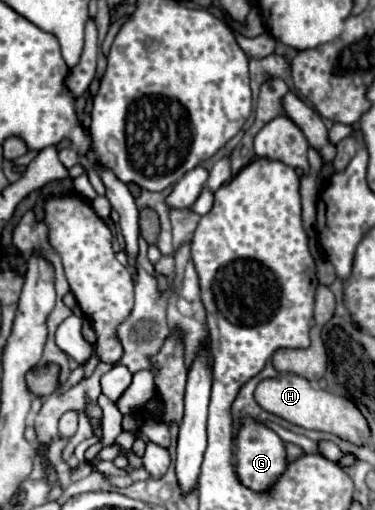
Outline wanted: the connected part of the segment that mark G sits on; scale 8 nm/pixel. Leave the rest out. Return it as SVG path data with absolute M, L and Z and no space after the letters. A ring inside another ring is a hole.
M244 418L238 434L238 480L254 492L268 492L284 474L286 464L286 448L278 434L264 424L256 424L252 418Z

